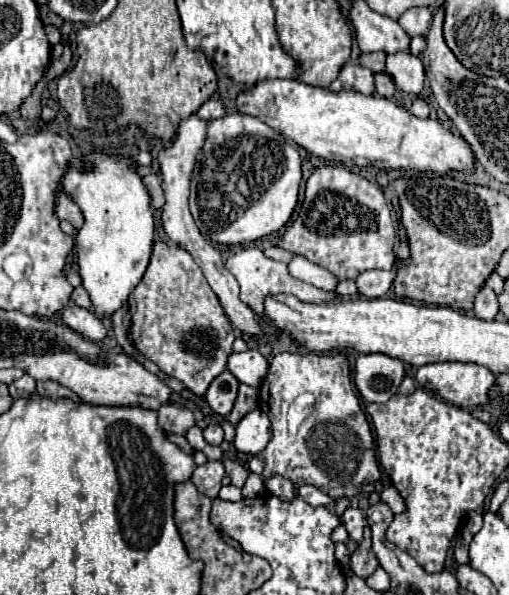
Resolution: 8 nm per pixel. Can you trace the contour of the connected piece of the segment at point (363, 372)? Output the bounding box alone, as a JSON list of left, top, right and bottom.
[355,353,403,401]

